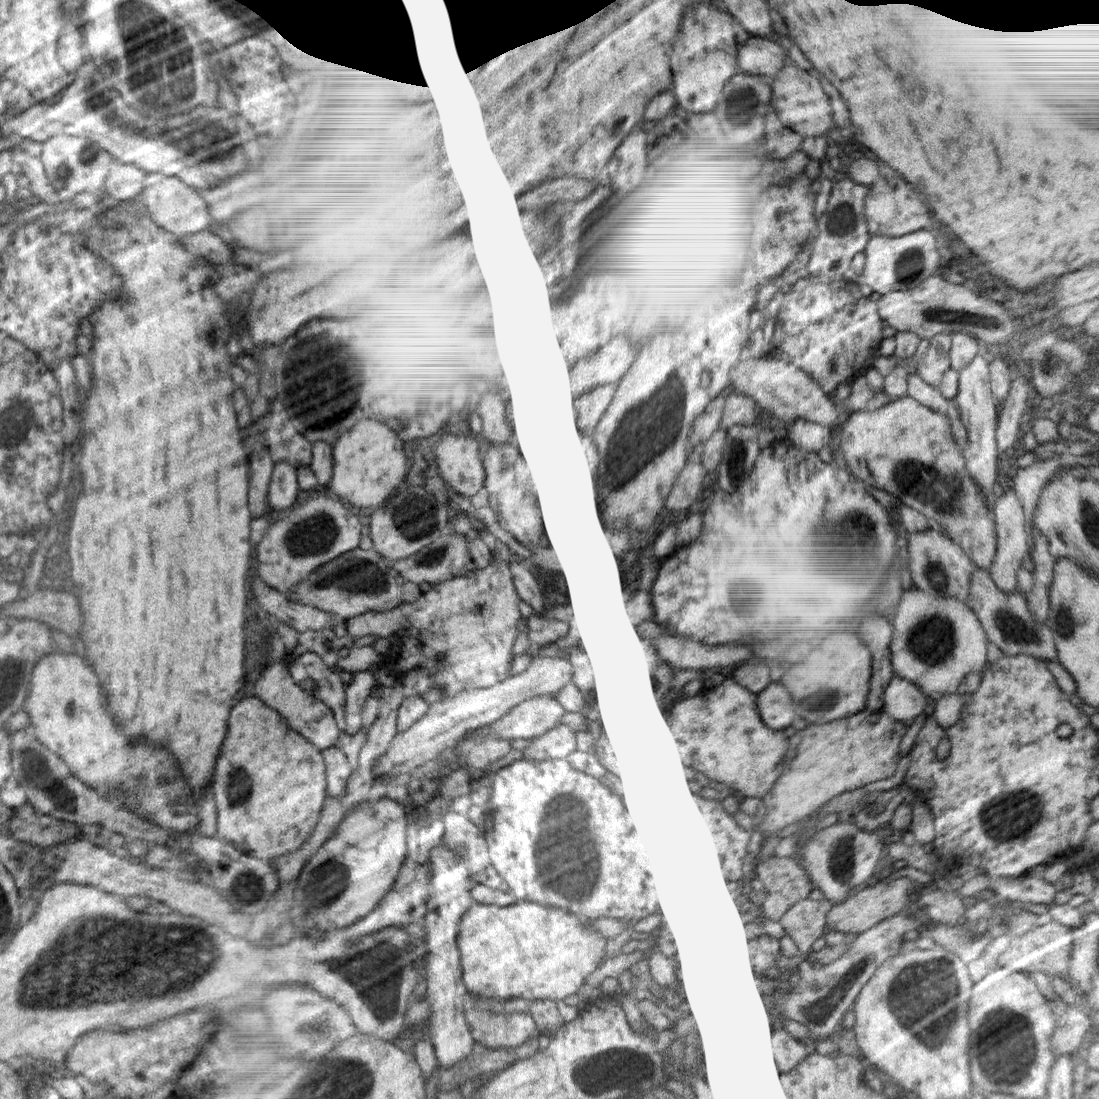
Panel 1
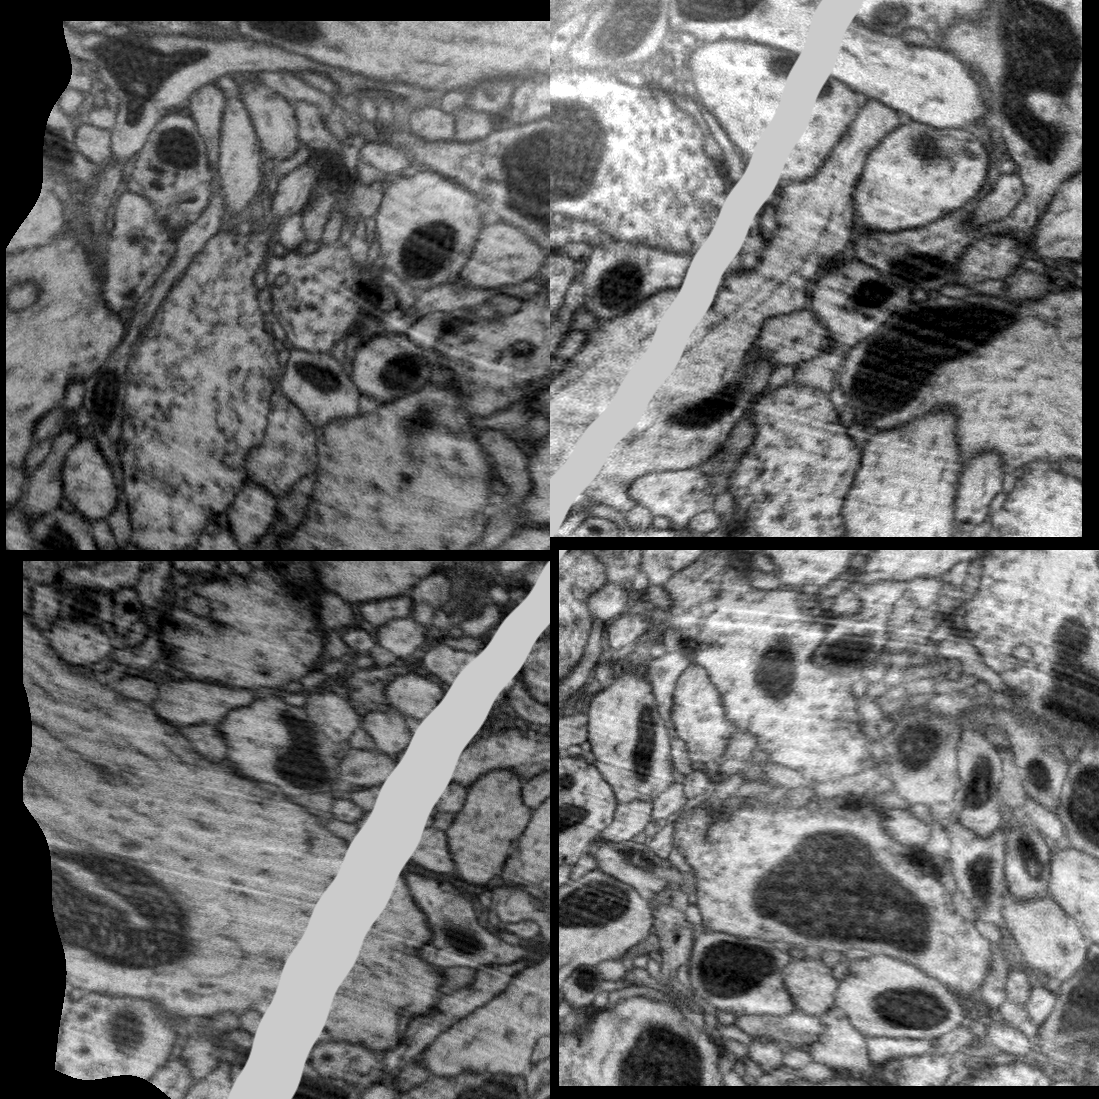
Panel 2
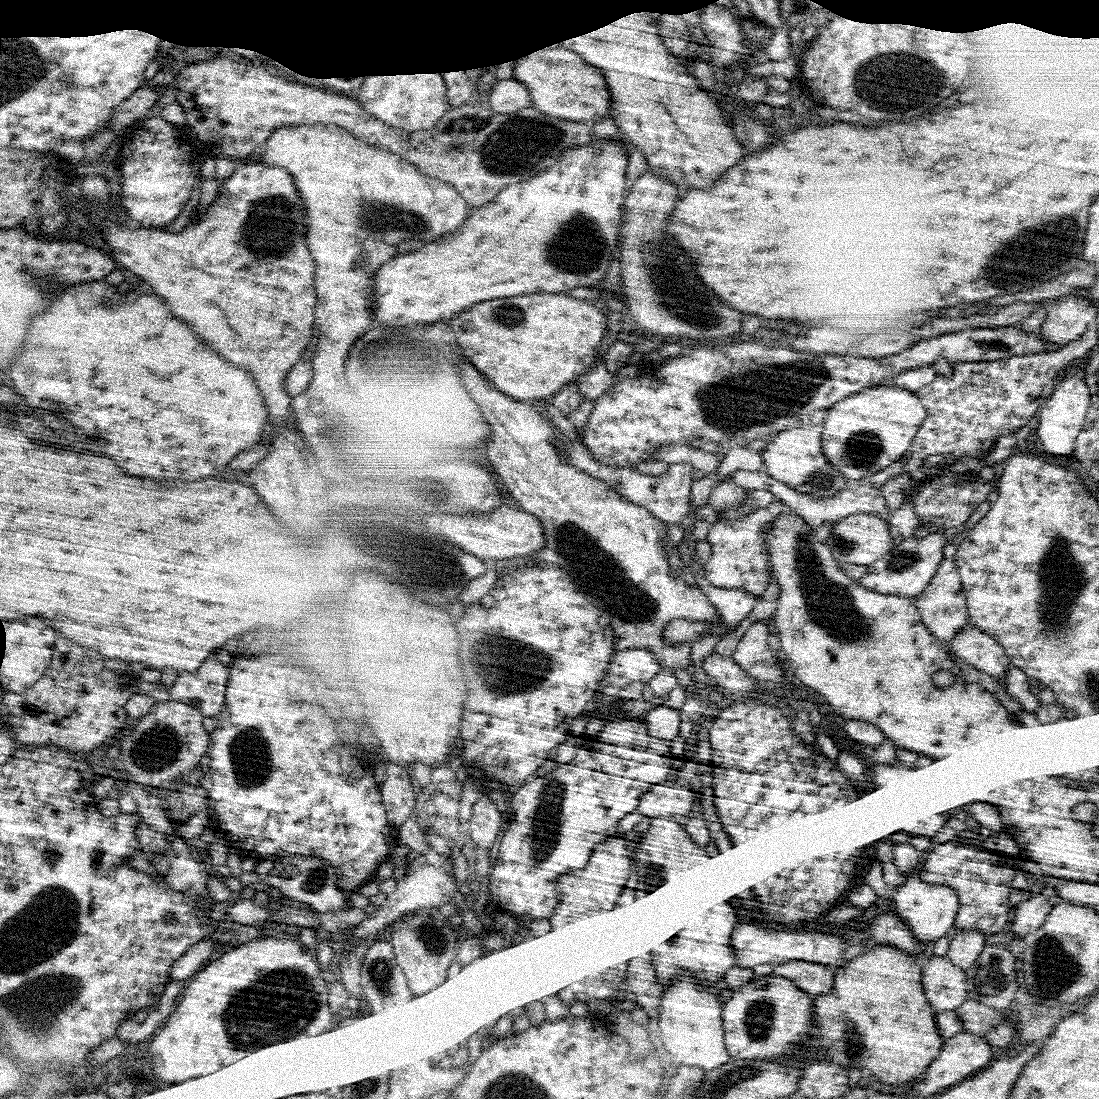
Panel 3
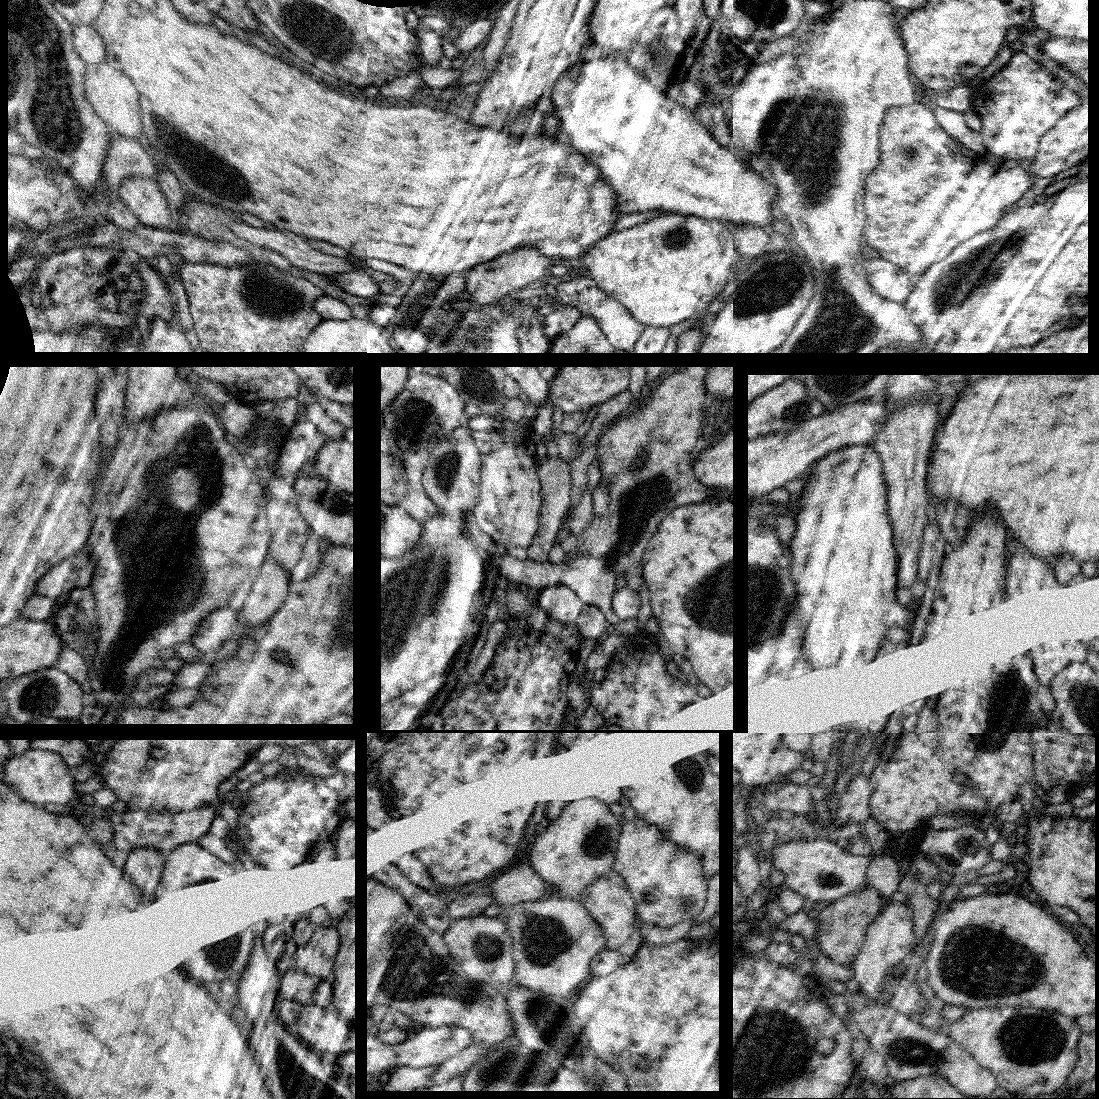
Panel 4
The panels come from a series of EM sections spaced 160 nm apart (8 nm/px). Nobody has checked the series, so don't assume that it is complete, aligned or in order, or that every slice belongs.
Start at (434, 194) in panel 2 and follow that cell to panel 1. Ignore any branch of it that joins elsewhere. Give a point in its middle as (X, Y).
(369, 462)

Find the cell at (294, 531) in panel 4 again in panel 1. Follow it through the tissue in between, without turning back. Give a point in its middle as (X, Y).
(593, 406)

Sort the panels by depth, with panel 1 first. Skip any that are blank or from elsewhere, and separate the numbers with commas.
1, 4, 3, 2

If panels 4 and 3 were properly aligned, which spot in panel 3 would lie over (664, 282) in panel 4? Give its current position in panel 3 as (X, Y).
(531, 359)

